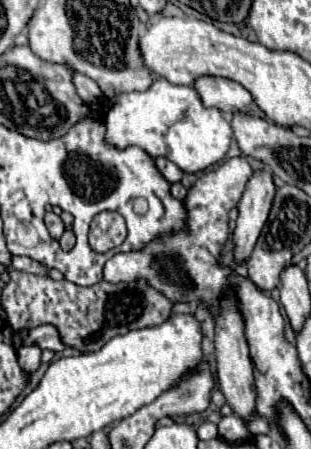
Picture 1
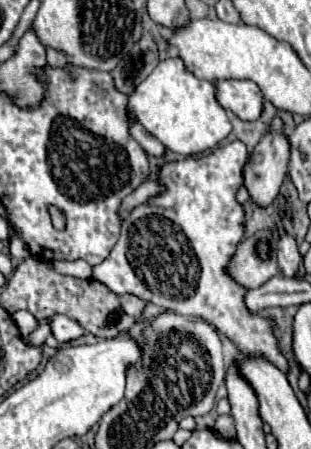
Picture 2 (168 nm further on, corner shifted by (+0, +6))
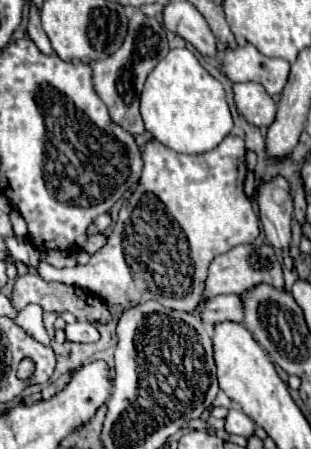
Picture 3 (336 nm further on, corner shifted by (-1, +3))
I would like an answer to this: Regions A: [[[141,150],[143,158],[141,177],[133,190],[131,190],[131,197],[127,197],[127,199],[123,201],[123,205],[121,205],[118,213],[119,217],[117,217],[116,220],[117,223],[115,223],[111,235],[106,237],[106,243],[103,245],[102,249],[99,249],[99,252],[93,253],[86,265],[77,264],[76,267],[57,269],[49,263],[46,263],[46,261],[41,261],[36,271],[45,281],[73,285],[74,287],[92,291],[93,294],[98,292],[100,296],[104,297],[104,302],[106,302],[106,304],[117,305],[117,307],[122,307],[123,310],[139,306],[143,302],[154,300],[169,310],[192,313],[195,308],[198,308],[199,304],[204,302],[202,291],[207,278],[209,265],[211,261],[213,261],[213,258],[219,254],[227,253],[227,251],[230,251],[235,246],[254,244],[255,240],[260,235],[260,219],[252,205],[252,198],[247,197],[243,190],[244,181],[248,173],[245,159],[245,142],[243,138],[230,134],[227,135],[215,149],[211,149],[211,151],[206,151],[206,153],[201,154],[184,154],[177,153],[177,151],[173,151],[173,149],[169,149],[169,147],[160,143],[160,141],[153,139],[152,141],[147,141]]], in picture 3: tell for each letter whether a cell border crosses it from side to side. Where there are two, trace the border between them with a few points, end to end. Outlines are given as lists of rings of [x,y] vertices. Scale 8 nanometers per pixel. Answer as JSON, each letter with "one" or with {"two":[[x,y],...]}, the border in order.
{"A":"one"}

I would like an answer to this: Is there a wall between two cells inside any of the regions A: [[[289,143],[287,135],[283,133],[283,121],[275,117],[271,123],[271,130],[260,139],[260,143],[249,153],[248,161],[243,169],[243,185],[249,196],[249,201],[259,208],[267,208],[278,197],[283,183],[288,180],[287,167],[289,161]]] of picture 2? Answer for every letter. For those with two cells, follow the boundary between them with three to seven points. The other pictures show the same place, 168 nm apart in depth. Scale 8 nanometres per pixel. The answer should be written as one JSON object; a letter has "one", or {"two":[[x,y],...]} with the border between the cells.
{"A":"one"}

